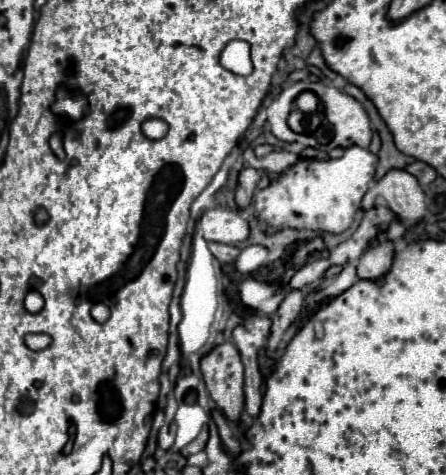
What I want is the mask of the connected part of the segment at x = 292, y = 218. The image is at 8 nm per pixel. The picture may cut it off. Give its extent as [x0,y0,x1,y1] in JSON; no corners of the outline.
[254,147,378,233]

